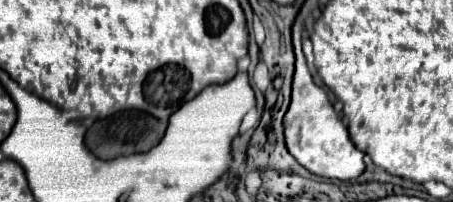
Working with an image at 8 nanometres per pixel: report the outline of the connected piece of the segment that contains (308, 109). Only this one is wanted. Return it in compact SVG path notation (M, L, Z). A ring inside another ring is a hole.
M303 17L297 19L297 25L291 31L293 53L295 53L295 75L293 75L291 105L283 117L287 151L295 157L295 161L299 165L309 169L313 175L349 181L349 179L359 177L365 171L363 153L351 143L347 127L345 127L343 119L335 113L325 91L321 87L317 87L311 79L311 73L307 69L307 63L305 63L305 57L301 51L301 27L303 27Z

